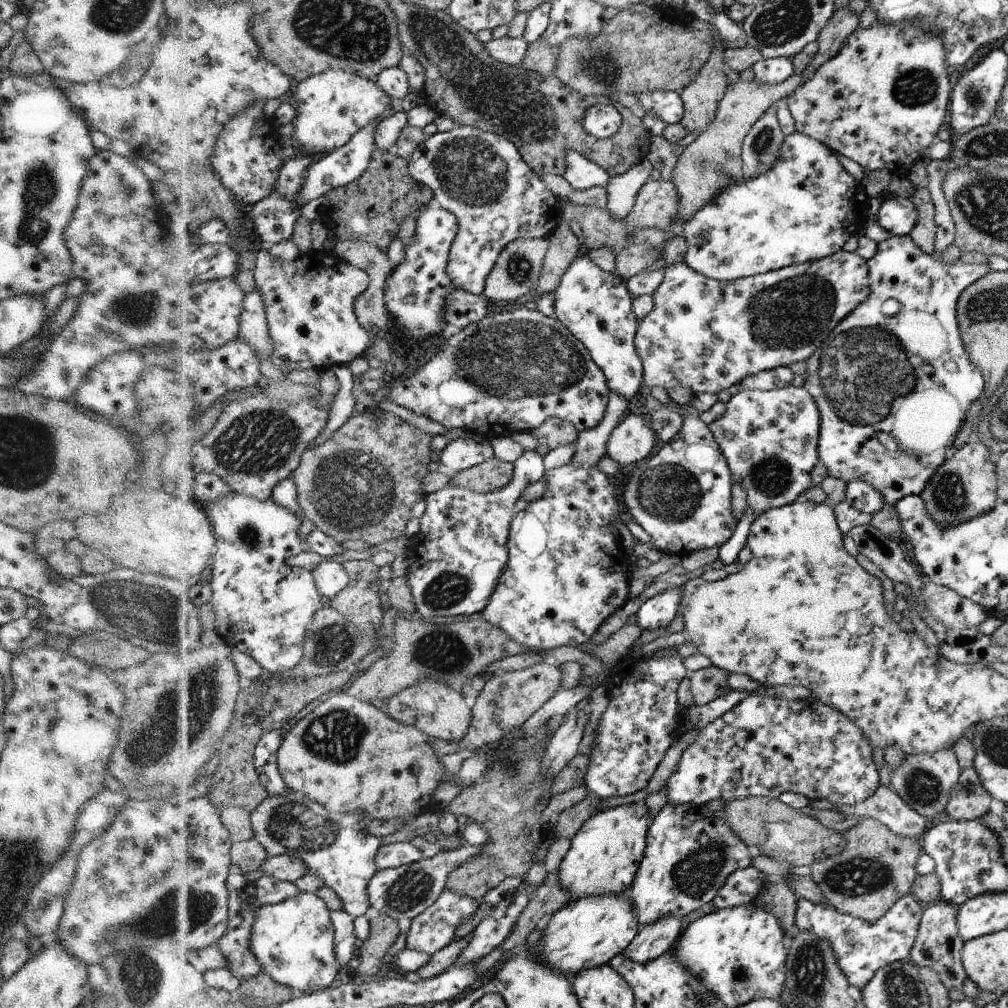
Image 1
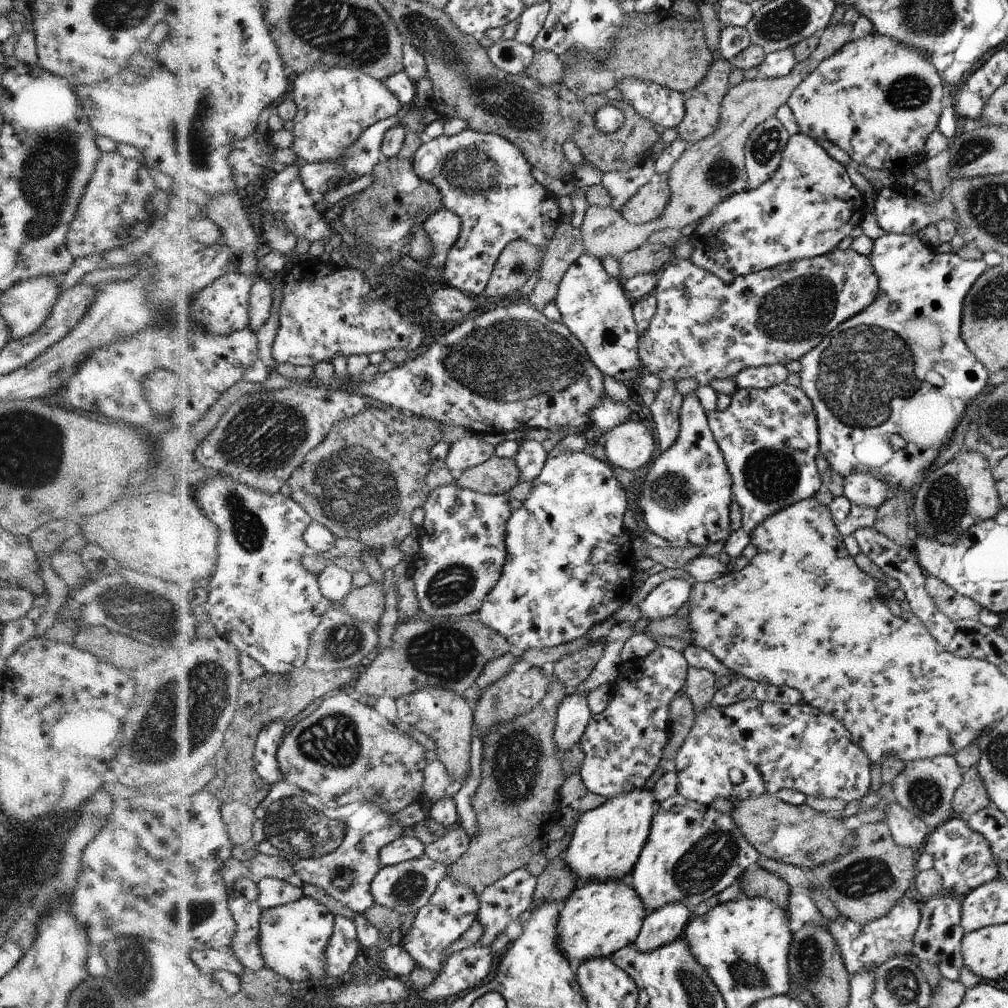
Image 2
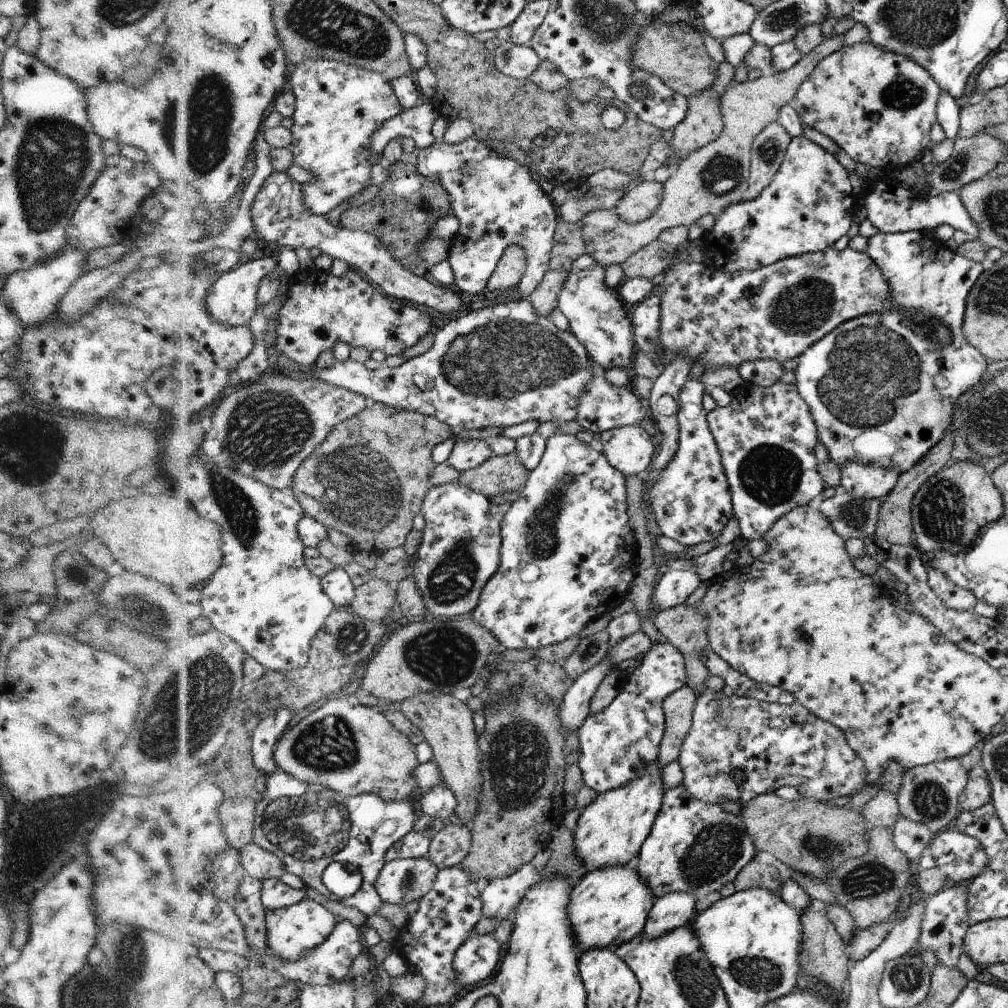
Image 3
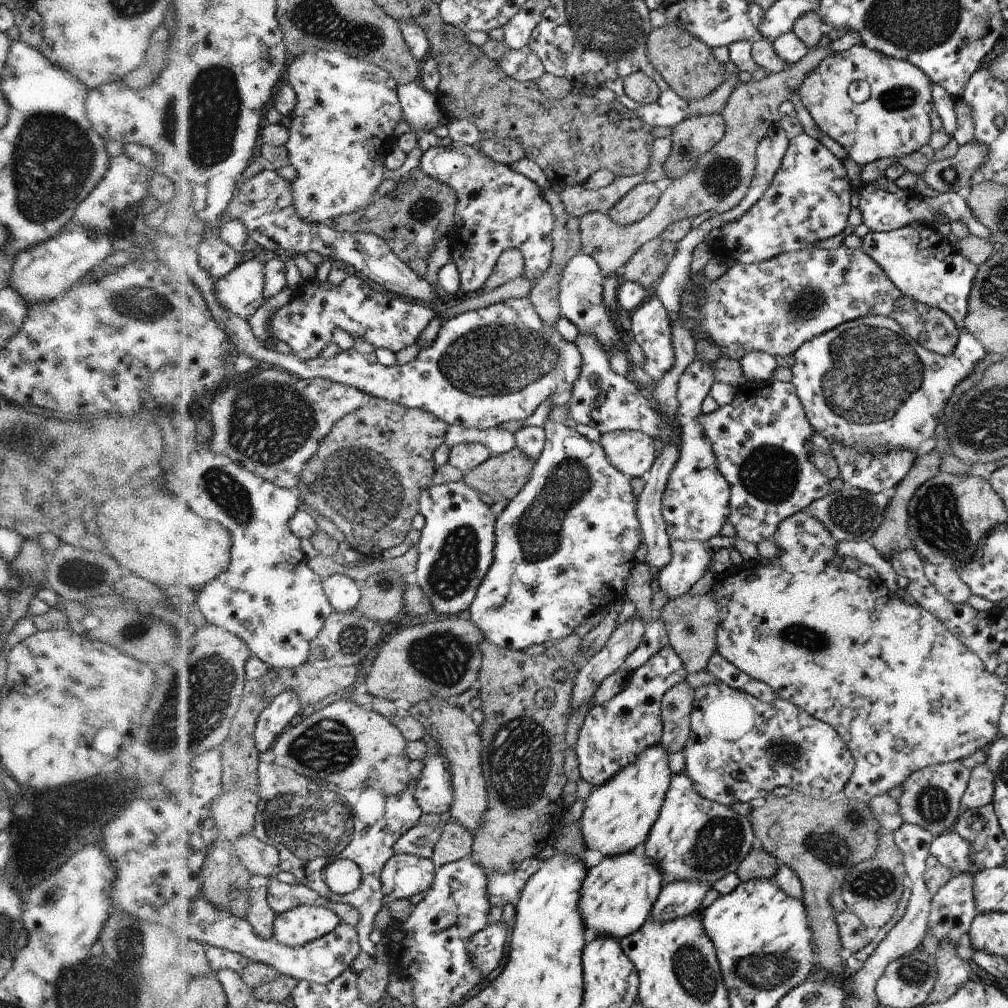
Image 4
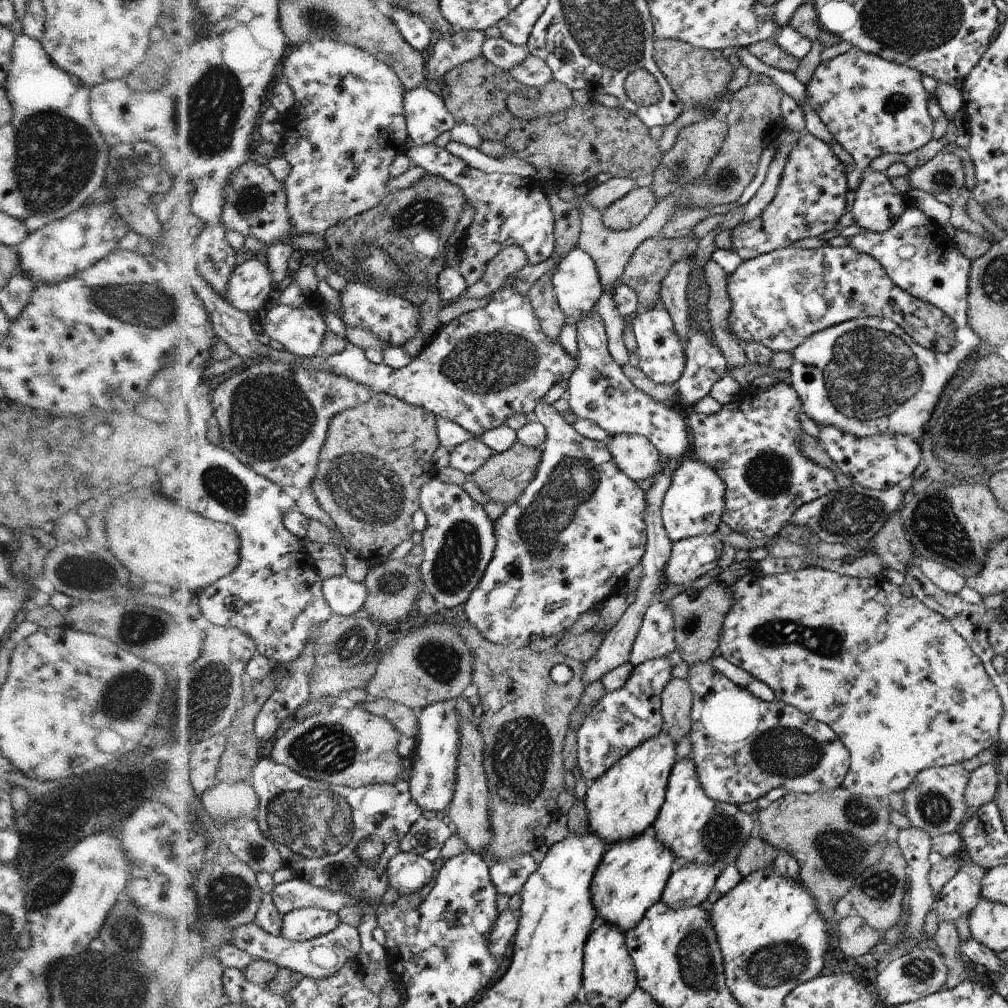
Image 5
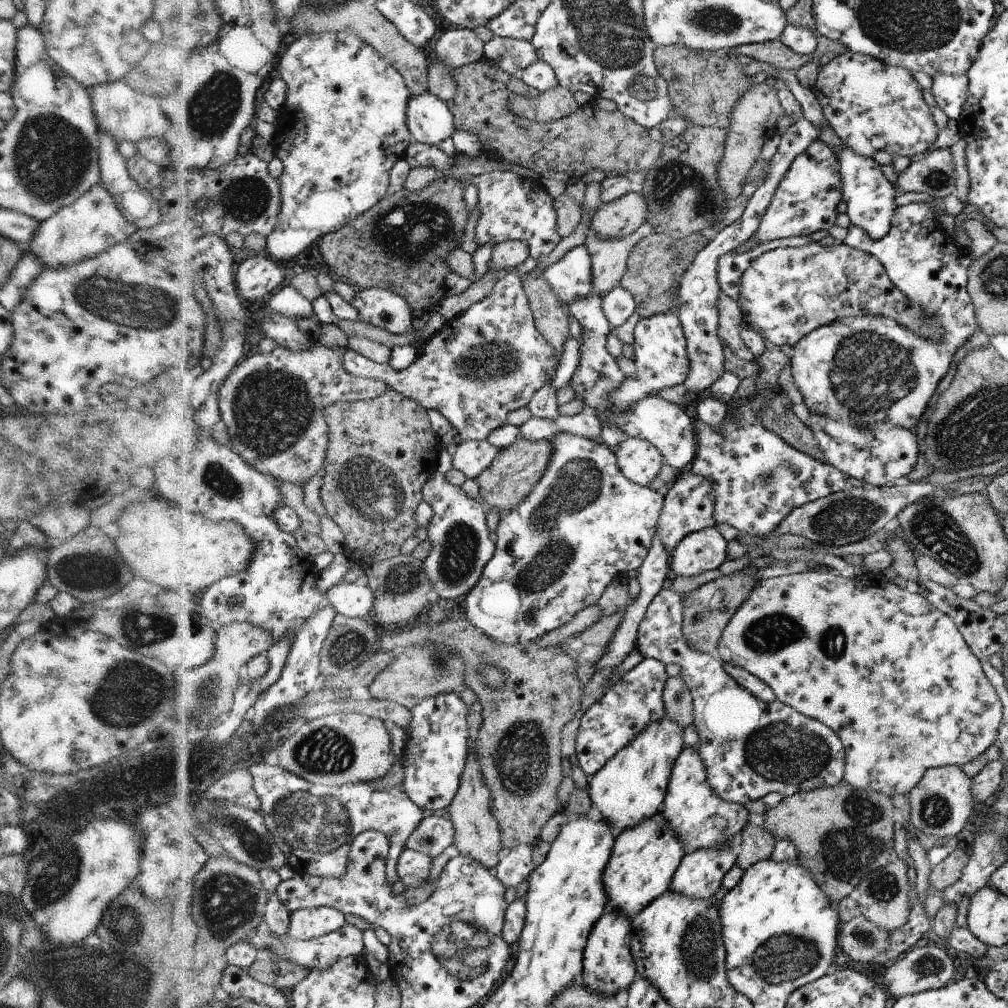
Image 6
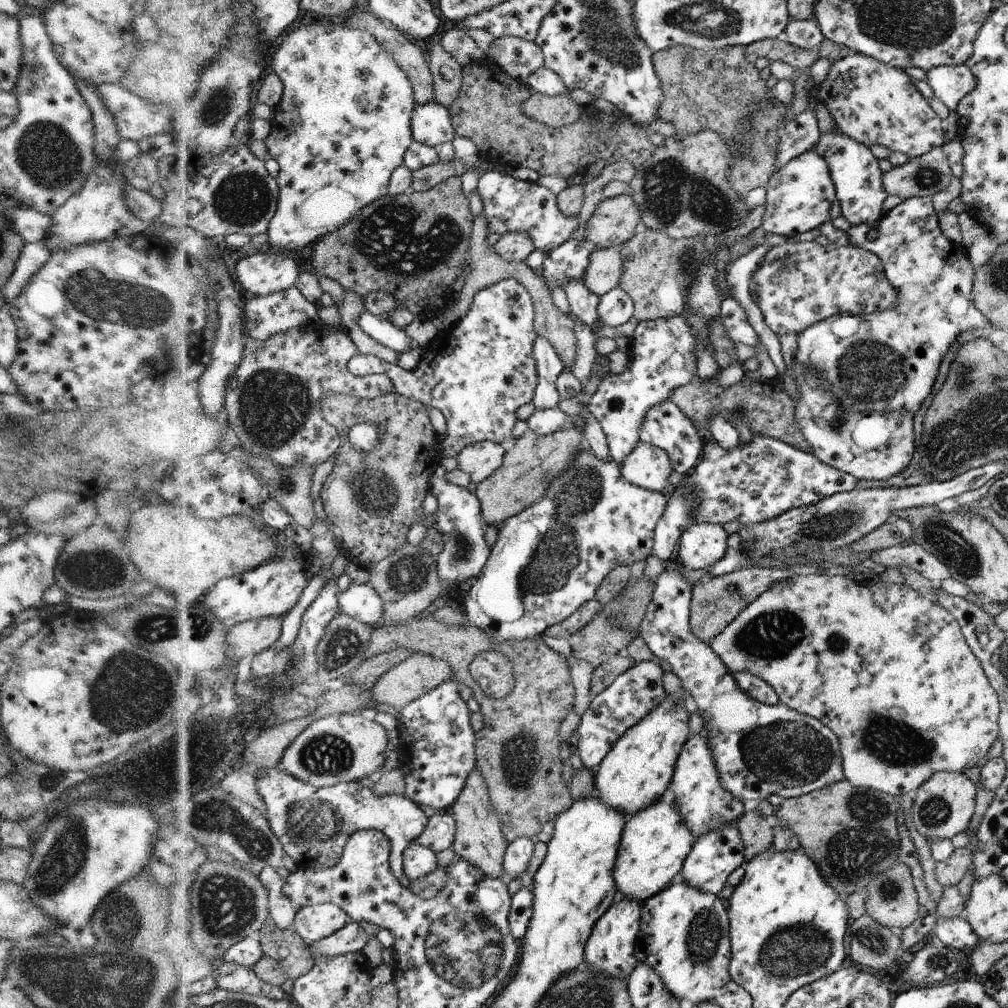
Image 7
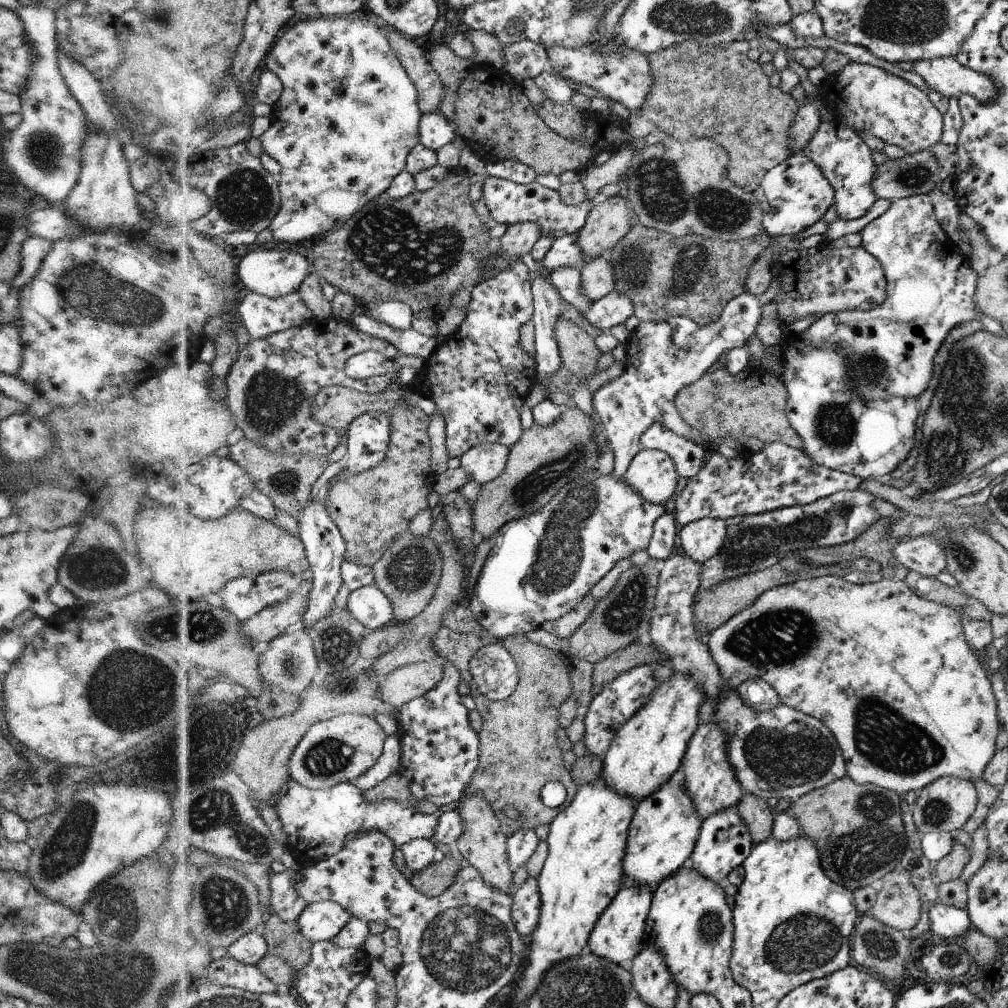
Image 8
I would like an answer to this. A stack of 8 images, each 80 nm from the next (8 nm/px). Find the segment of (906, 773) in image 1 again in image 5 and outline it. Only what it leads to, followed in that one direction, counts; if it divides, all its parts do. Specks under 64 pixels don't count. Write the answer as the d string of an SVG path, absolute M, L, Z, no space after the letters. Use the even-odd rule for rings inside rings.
M963 763L953 765L932 766L921 770L916 780L904 791L905 815L910 826L918 827L927 832L933 839L946 832L956 832L958 824L962 822L966 814L965 789L968 782L968 774Z

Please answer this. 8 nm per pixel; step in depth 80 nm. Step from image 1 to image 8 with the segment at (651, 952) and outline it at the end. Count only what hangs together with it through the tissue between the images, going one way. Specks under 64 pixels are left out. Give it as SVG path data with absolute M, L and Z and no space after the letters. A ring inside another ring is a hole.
M735 808L726 809L702 822L700 836L688 864L704 878L711 879L714 884L725 884L728 874L748 860L753 847L749 828L740 813Z

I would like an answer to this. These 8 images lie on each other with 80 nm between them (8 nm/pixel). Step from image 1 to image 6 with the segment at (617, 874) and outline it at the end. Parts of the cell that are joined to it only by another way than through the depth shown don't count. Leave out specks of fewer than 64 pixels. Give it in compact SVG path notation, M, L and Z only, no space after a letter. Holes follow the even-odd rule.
M664 716L657 723L649 725L598 774L589 778L587 791L593 804L593 812L612 827L616 834L634 829L654 817L665 802L669 778L683 748L684 729L678 723Z

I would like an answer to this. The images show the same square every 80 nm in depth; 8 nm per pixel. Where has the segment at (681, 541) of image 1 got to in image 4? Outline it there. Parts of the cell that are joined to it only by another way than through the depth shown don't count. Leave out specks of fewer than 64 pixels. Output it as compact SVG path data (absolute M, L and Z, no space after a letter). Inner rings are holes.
M696 354L696 360L684 370L684 374L678 380L676 425L680 432L679 460L670 472L666 484L662 500L662 517L670 536L682 541L706 542L720 532L720 528L730 517L729 501L732 497L732 488L728 488L729 482L726 482L718 470L713 446L704 436L704 428L698 420L700 414L703 414L702 402L716 383L713 363L715 362L700 359Z

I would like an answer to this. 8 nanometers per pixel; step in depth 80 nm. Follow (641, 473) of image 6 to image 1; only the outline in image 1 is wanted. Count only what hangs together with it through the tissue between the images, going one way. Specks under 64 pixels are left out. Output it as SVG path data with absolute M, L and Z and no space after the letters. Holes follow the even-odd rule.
M627 413L612 430L607 440L607 456L620 466L632 466L650 457L656 444L656 434L640 416Z

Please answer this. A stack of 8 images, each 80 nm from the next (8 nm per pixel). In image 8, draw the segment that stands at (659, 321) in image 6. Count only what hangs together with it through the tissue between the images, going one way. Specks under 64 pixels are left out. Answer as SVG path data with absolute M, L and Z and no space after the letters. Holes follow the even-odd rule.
M774 278L772 284L760 297L753 296L746 289L744 293L733 298L725 306L721 317L716 322L712 320L706 325L700 325L691 318L682 315L670 317L668 320L660 322L639 322L639 325L630 334L625 344L626 362L622 374L604 384L595 394L592 394L594 395L592 397L593 411L606 434L607 442L611 445L614 452L613 471L619 479L625 478L628 465L633 459L633 455L643 447L644 434L653 422L661 422L672 432L689 439L694 439L697 443L706 447L708 451L710 450L710 442L699 432L692 430L689 424L680 416L674 402L675 396L681 388L696 382L706 371L718 365L720 354L734 347L744 347L750 341L761 319L761 306L771 302L779 291L779 288L779 283Z

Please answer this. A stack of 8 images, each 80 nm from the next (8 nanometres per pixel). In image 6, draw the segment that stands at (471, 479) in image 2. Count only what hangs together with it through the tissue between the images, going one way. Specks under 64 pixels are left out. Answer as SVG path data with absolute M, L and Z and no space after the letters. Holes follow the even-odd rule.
M519 436L513 445L500 449L493 461L478 476L480 495L488 508L502 509L504 513L516 509L541 480L552 456L553 443L550 439L530 442Z

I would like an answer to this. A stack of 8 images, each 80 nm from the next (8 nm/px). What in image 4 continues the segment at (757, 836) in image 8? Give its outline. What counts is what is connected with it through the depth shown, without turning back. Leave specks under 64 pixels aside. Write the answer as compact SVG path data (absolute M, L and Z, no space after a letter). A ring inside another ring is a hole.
M761 847L754 848L749 854L746 854L746 859L736 874L741 882L747 882L752 878L774 878L780 862L774 854L769 854Z

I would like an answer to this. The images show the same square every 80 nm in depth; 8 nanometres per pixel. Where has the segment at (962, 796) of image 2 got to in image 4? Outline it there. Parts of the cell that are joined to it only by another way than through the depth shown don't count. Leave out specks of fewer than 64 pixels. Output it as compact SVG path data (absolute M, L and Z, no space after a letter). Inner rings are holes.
M988 764L976 766L973 769L973 777L970 778L969 789L962 798L962 804L966 809L981 809L982 806L990 805L993 802L996 786L993 771Z

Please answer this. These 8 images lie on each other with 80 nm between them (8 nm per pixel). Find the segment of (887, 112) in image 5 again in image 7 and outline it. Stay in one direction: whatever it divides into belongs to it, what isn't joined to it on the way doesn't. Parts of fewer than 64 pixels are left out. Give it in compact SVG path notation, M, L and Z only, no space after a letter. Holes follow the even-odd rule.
M850 52L844 58L831 64L826 82L830 84L830 98L826 100L836 130L852 140L856 140L864 146L886 146L892 151L898 151L908 155L909 158L921 157L937 146L945 144L944 122L936 114L928 100L916 90L915 82L908 76L905 70L880 62L878 59L866 56L862 53Z

